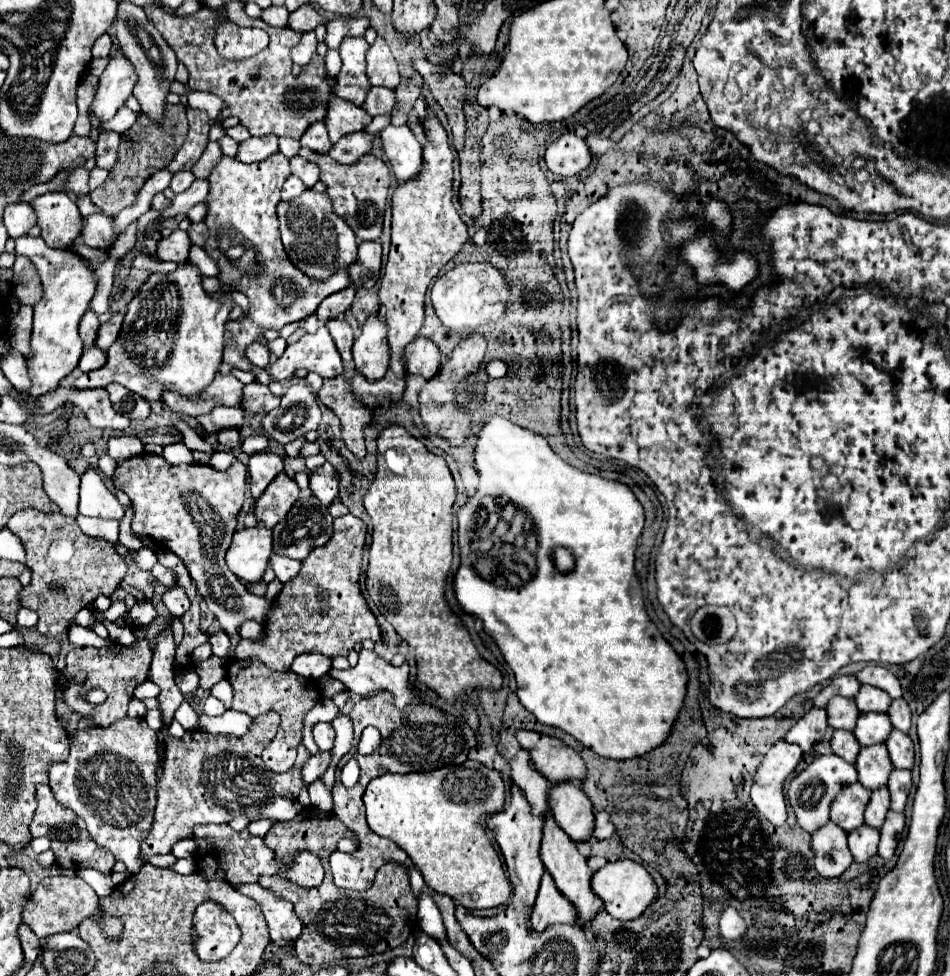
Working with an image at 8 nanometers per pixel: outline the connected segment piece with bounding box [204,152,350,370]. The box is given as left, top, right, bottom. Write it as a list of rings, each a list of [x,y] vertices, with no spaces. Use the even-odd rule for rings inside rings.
[[[280,152],[254,164],[242,164],[224,156],[208,176],[210,192],[206,198],[208,212],[204,222],[210,236],[204,248],[222,268],[220,282],[236,286],[250,300],[248,316],[226,324],[224,362],[240,370],[252,370],[250,360],[244,356],[244,348],[262,338],[266,330],[280,330],[290,322],[308,318],[326,296],[350,286],[346,270],[340,270],[326,280],[312,280],[286,256],[278,232],[280,222],[276,206],[280,202],[282,184],[288,176],[290,162]]]

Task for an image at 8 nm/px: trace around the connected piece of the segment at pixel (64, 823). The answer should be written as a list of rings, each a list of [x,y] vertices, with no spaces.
[[[40,784],[40,788],[36,790],[36,798],[38,798],[38,808],[34,812],[34,820],[30,824],[30,832],[34,838],[38,836],[46,836],[52,842],[52,852],[56,856],[56,864],[62,868],[70,868],[70,870],[80,870],[80,868],[94,868],[102,874],[110,874],[116,858],[112,856],[112,852],[108,852],[106,848],[98,848],[96,842],[90,840],[88,830],[84,828],[84,820],[80,820],[80,816],[76,816],[72,810],[64,808],[54,796],[52,790],[46,784]]]

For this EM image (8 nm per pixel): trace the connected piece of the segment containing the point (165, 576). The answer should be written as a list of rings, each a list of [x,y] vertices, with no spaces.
[[[156,564],[156,566],[152,568],[152,576],[154,576],[156,582],[164,584],[166,588],[172,588],[172,586],[174,586],[174,574],[172,574],[172,570],[164,568],[162,564]]]

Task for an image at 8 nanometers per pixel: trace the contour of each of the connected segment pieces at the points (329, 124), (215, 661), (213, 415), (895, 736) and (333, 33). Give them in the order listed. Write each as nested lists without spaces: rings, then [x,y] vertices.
[[[338,96],[330,98],[324,124],[328,128],[328,136],[332,144],[336,144],[346,134],[364,130],[370,122],[372,122],[372,116],[368,116],[368,112],[364,112],[362,108]]]
[[[210,656],[208,660],[196,664],[196,672],[200,676],[200,688],[202,690],[210,690],[216,682],[220,682],[222,678],[226,678],[226,662],[222,658]]]
[[[216,406],[212,408],[210,414],[198,416],[196,418],[200,422],[200,426],[204,426],[206,430],[218,430],[222,426],[244,426],[244,410],[238,406]]]
[[[892,730],[886,740],[886,748],[888,748],[894,768],[912,768],[914,766],[914,744],[908,734],[904,734],[900,730]]]
[[[366,16],[362,18],[338,18],[328,22],[328,34],[326,34],[326,44],[328,48],[338,50],[342,38],[346,36],[364,36],[364,32],[368,30],[370,20]]]

